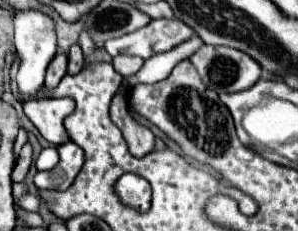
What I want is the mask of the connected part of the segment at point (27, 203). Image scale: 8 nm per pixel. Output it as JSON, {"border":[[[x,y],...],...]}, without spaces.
{"border":[[[27,194],[19,200],[19,205],[30,212],[39,212],[39,206],[41,206],[41,198],[33,194]]]}

